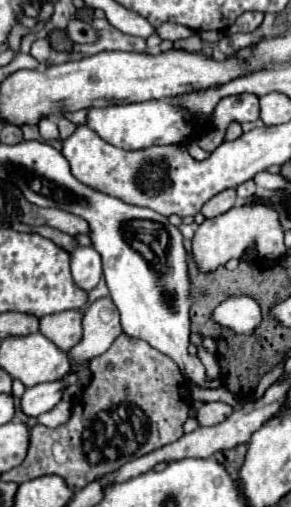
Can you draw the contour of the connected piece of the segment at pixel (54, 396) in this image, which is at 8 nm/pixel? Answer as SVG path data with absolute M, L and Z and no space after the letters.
M55 380L49 384L37 384L27 388L21 396L21 412L25 416L39 416L59 404L65 388L65 380Z

